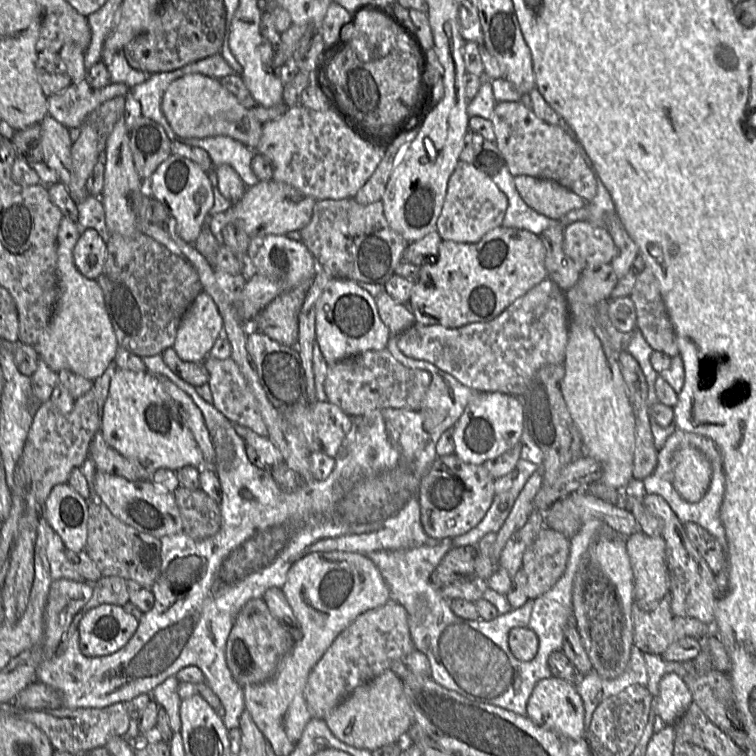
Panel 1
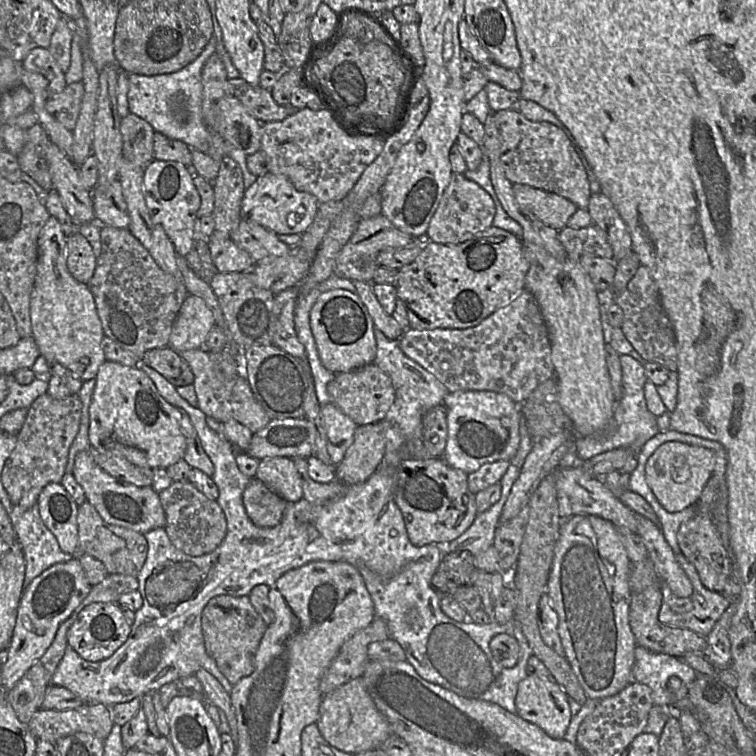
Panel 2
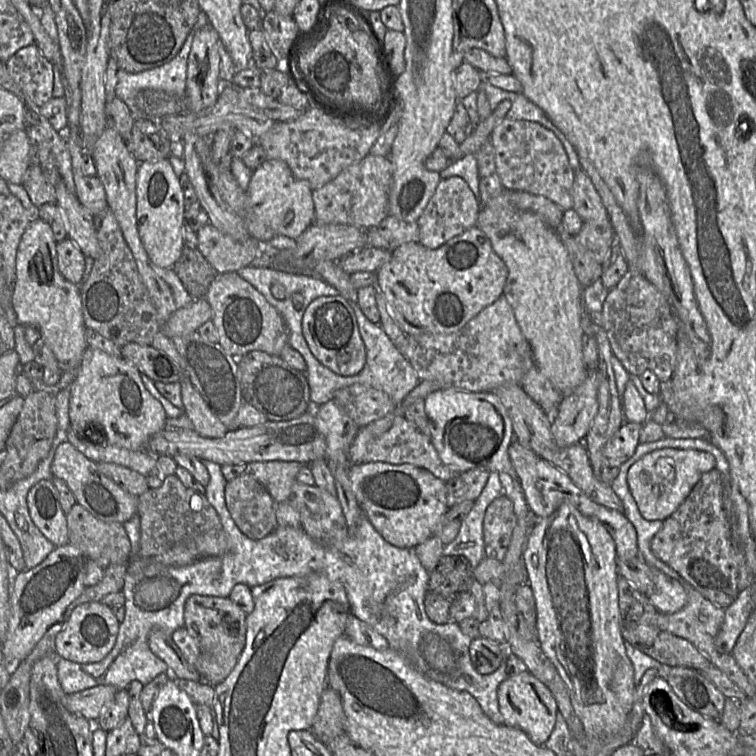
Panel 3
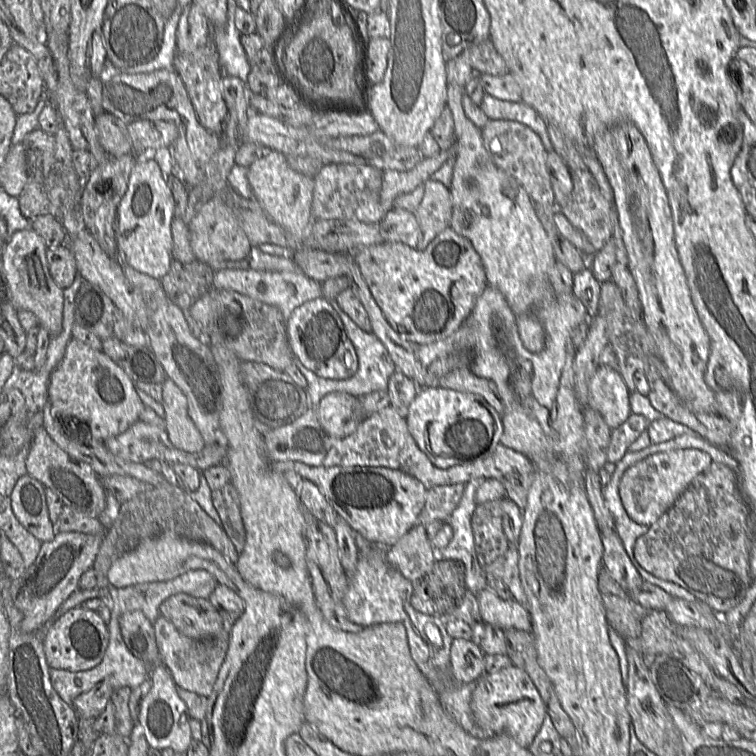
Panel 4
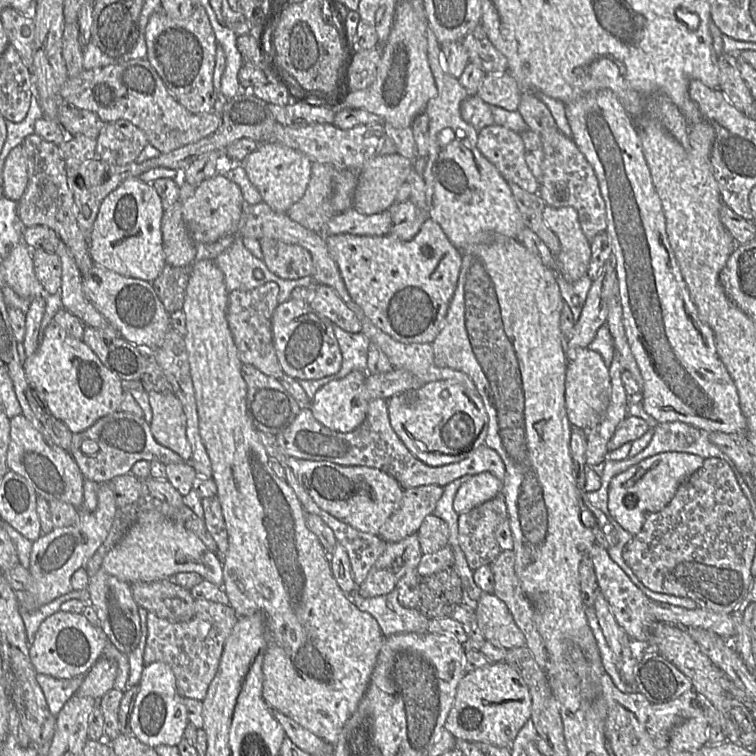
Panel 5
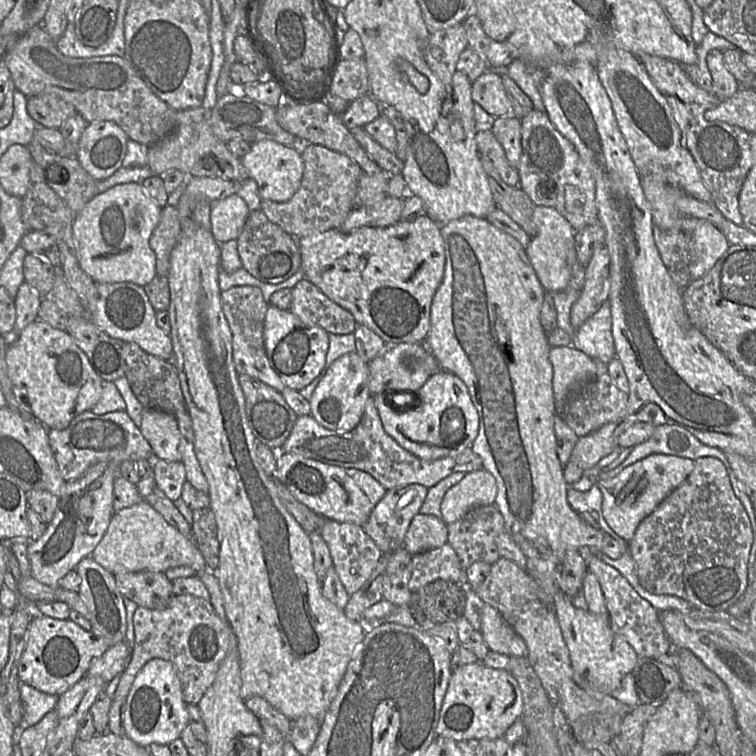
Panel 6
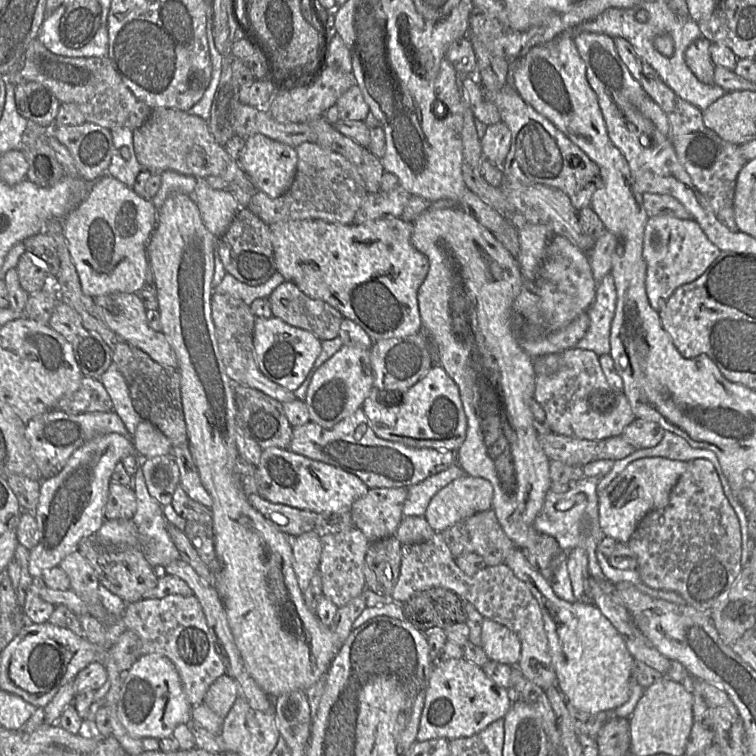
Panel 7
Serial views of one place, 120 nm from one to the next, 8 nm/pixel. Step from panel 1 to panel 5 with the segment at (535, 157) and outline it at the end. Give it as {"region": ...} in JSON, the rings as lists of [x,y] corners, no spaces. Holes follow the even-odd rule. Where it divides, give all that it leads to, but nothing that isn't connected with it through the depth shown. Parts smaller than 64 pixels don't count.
{"region":[[[496,124],[487,126],[478,132],[477,147],[507,182],[538,194],[539,181],[527,166],[519,133]]]}

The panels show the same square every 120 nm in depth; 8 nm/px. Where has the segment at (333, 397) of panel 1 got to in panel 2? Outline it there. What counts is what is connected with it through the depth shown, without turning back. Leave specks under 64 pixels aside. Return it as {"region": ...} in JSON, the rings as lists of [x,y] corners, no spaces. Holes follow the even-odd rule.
{"region":[[[373,362],[357,370],[335,374],[327,385],[327,393],[331,403],[357,426],[383,420],[395,400],[395,389],[390,376]]]}

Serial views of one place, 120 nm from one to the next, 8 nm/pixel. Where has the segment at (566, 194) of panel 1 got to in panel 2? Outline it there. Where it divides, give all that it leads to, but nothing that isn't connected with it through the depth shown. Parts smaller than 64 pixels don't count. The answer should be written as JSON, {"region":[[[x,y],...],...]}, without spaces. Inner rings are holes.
{"region":[[[512,184],[516,200],[547,226],[561,231],[578,207],[557,194],[525,184]]]}

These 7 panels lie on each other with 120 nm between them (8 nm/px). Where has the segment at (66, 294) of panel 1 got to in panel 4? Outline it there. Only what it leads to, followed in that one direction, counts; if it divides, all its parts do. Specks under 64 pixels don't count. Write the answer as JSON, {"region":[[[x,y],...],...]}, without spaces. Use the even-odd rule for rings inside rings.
{"region":[[[32,228],[14,233],[8,240],[1,259],[5,272],[7,289],[16,310],[28,310],[38,319],[51,337],[63,329],[64,289],[53,280],[47,261],[48,247],[44,239]]]}

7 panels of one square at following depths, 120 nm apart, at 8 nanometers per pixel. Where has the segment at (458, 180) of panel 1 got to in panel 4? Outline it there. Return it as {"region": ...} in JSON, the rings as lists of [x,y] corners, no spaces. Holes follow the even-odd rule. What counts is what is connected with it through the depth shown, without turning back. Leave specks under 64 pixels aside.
{"region":[[[428,179],[424,183],[423,198],[415,210],[419,224],[419,241],[415,247],[424,250],[445,228],[452,215],[452,197],[449,187],[440,181]]]}

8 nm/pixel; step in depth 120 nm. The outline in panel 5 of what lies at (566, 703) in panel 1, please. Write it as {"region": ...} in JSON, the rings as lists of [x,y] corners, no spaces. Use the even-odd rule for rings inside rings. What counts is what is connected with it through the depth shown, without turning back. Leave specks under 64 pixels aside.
{"region":[[[505,661],[468,671],[461,679],[444,729],[457,740],[511,747],[520,729],[530,720],[532,700],[521,675]]]}

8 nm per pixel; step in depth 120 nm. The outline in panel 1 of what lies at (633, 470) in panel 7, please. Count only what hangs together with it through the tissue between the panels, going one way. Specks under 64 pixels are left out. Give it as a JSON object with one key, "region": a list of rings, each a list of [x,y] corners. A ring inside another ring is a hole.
{"region":[[[694,447],[677,449],[672,457],[673,486],[690,503],[698,502],[707,492],[712,466],[702,451]]]}

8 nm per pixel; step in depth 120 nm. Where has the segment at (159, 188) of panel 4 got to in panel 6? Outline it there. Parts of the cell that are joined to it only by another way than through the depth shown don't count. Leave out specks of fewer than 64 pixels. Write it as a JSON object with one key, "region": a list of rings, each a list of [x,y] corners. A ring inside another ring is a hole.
{"region":[[[141,183],[118,184],[95,196],[75,215],[73,235],[81,268],[95,283],[132,282],[144,287],[156,276],[156,255],[150,246],[161,210]]]}

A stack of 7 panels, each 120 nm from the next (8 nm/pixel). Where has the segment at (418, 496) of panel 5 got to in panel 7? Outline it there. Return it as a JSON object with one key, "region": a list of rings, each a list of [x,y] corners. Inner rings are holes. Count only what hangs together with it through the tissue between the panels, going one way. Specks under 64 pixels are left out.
{"region":[[[407,487],[372,488],[351,506],[352,521],[370,542],[394,536],[404,518]]]}

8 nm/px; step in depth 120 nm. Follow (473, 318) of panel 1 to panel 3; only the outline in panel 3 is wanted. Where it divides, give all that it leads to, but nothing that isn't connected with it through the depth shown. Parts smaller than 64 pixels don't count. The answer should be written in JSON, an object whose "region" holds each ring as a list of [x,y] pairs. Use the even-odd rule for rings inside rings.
{"region":[[[476,226],[467,229],[462,234],[455,236],[443,245],[435,249],[429,249],[417,242],[404,243],[391,250],[391,257],[388,262],[382,265],[377,271],[377,289],[384,296],[390,311],[400,329],[407,335],[420,334],[448,334],[461,329],[466,323],[476,316],[486,306],[492,304],[503,295],[504,286],[507,279],[507,268],[502,259],[494,252],[488,237]]]}

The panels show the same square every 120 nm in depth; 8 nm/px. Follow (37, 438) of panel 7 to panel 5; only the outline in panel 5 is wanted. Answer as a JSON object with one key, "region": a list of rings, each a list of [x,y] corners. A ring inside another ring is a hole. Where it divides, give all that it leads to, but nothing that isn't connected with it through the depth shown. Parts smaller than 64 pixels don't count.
{"region":[[[114,412],[101,417],[88,429],[74,434],[68,452],[84,479],[96,483],[109,483],[113,478],[129,473],[138,461],[160,462],[165,465],[187,463],[177,453],[155,440],[150,424],[143,417],[127,412]]]}

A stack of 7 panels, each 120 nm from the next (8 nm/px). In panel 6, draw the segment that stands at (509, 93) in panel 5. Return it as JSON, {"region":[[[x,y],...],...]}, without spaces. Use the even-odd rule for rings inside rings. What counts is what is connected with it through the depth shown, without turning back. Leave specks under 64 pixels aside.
{"region":[[[487,70],[471,85],[472,100],[495,118],[512,115],[511,101],[503,85],[502,73]]]}

